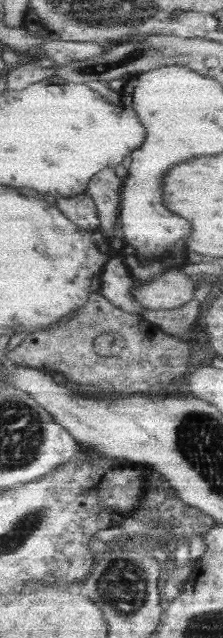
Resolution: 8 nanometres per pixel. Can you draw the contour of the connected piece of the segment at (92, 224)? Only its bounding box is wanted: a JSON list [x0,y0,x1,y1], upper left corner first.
[55,192,101,229]

